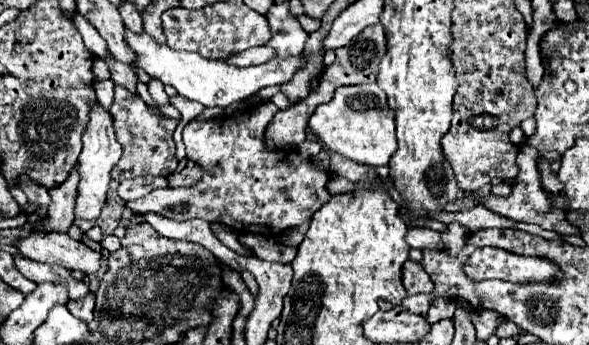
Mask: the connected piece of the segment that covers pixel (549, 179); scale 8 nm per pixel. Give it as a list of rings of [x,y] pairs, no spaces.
[[[539,160],[539,172],[541,172],[541,186],[551,194],[561,194],[563,184],[557,180],[555,174],[549,172],[549,164],[545,164],[545,160]]]

